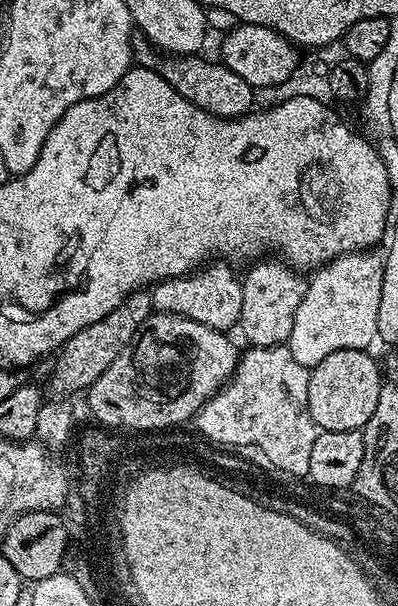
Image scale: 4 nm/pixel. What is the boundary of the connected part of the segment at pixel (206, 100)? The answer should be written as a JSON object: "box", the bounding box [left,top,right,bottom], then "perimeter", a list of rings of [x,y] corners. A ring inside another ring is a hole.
{"box":[133,35,255,120],"perimeter":[[[142,35],[134,38],[133,57],[142,68],[154,69],[164,84],[173,87],[183,98],[189,99],[195,106],[201,107],[202,110],[213,114],[214,117],[235,120],[254,108],[255,89],[221,61],[207,62],[203,55],[189,57],[164,55]]]}

